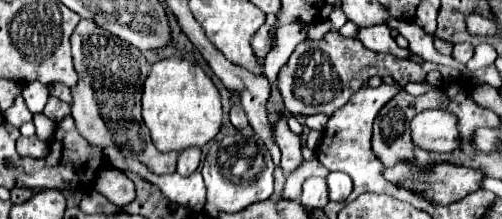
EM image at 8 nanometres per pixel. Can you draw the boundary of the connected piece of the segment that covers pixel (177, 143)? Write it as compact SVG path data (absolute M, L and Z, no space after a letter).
M164 58L152 66L152 72L144 82L142 118L152 134L154 146L160 152L180 152L178 174L190 176L200 164L200 148L190 146L204 146L222 126L218 88L198 64L184 58Z

